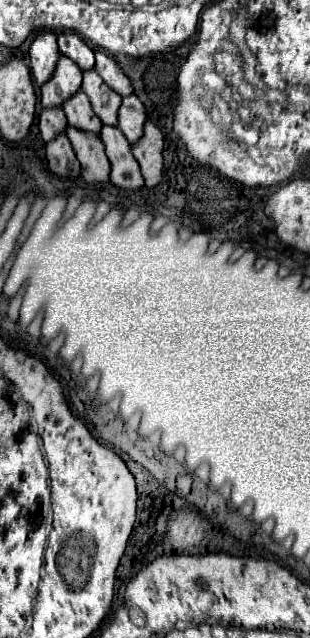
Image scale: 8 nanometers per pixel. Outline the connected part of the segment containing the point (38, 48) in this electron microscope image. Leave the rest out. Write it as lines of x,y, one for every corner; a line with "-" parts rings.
49,31
37,33
29,47
29,57
31,57
31,73
37,85
43,85
51,77
59,57
55,35

